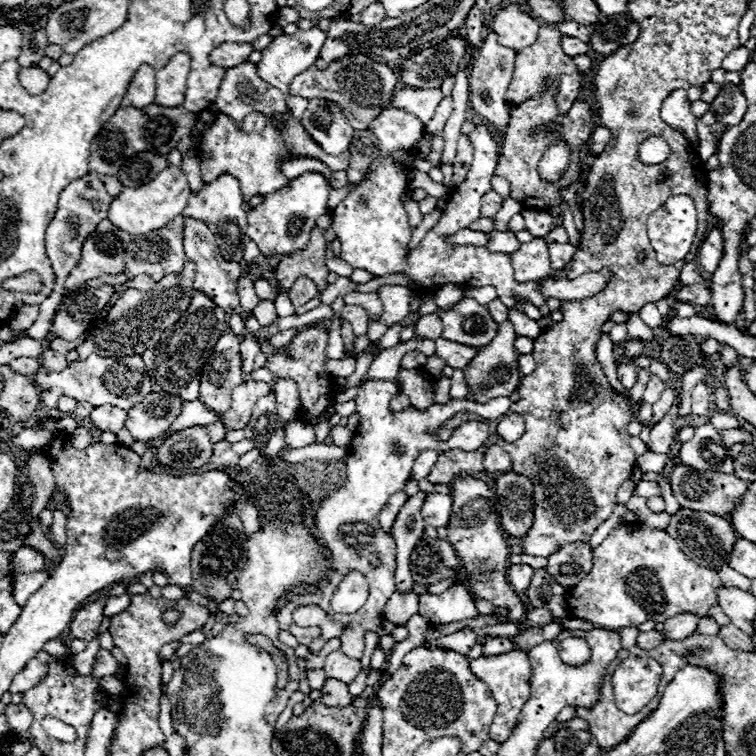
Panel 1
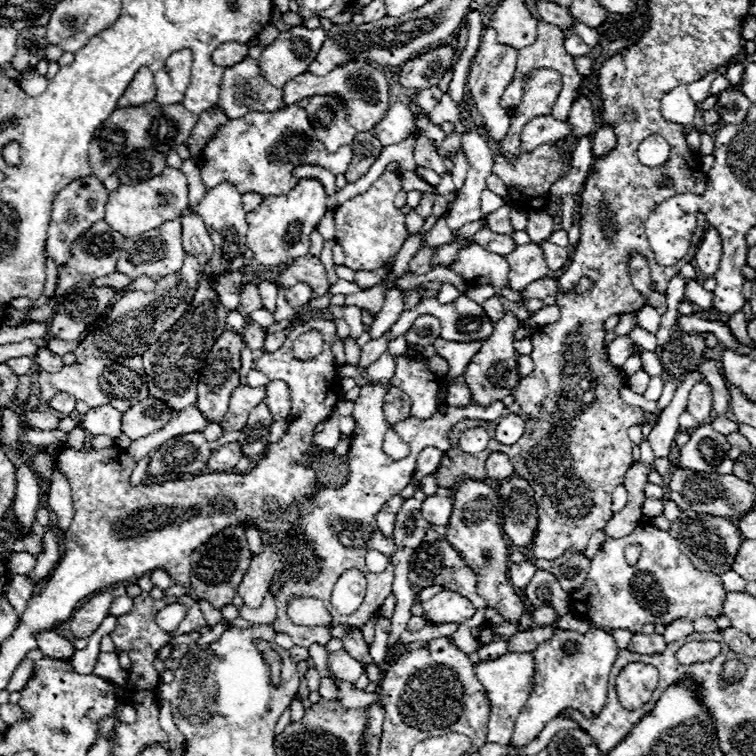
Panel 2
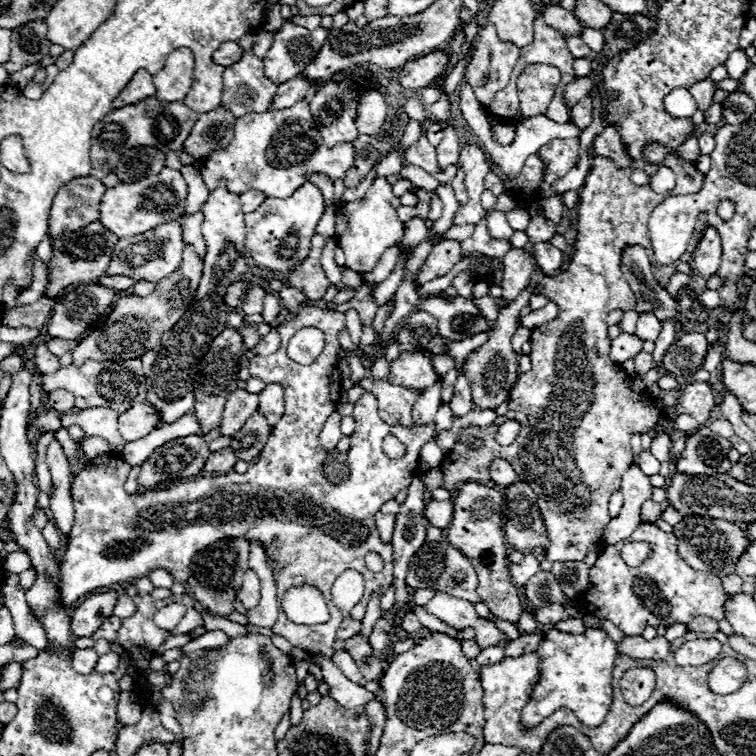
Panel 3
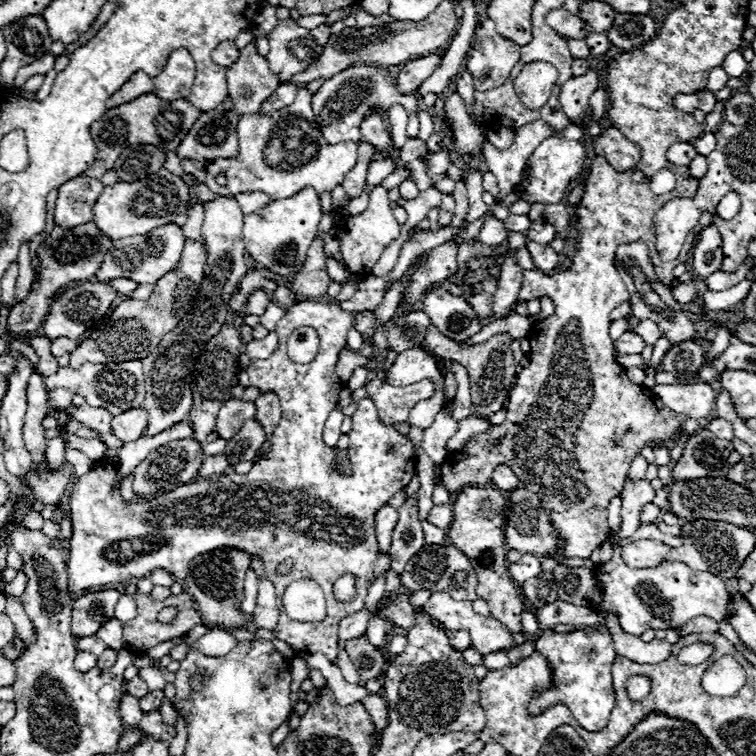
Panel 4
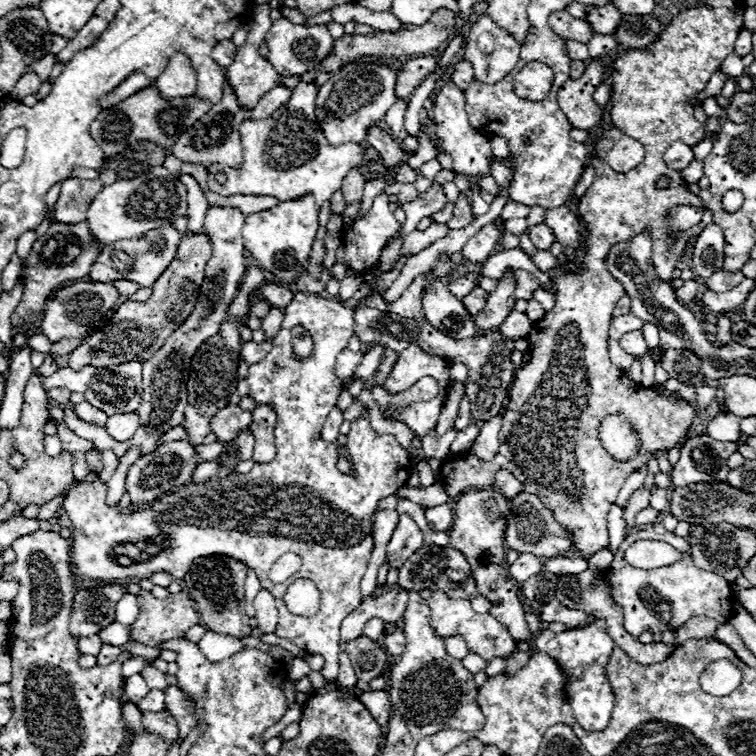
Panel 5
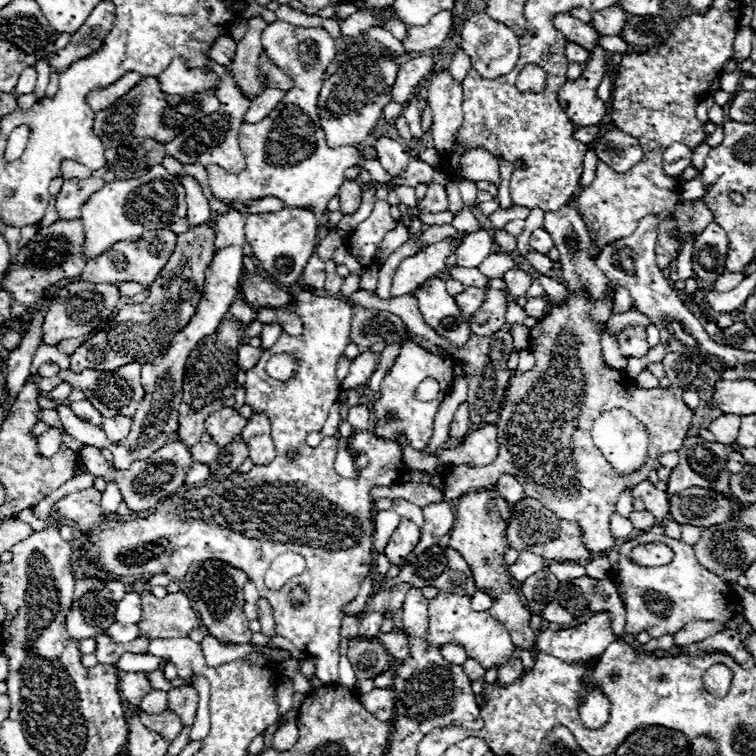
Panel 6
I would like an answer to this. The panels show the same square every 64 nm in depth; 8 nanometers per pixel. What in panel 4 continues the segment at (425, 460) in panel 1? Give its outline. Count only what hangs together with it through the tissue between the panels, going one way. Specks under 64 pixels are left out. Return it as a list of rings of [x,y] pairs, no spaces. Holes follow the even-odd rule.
[[[446,408],[438,414],[436,422],[424,430],[424,440],[422,440],[422,448],[424,452],[432,458],[434,464],[442,464],[448,450],[446,450],[446,440],[450,440],[458,430],[456,420],[446,412]]]

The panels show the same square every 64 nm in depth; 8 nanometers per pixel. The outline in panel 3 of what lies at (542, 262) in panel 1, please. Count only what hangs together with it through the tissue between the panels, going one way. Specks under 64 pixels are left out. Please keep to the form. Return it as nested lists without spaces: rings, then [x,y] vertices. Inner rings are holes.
[[[512,248],[504,258],[504,272],[502,272],[502,280],[500,280],[500,288],[502,288],[502,300],[506,304],[510,304],[528,284],[530,274],[538,268],[536,260],[532,254],[524,254],[522,248]]]

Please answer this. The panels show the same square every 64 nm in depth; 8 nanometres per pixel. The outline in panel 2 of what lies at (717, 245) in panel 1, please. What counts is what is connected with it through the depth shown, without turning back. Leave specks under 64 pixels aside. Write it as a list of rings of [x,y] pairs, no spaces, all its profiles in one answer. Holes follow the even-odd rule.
[[[708,228],[700,246],[698,246],[698,250],[696,250],[696,256],[694,256],[698,272],[704,274],[704,276],[712,276],[718,270],[720,256],[722,256],[720,234],[718,234],[718,230]]]

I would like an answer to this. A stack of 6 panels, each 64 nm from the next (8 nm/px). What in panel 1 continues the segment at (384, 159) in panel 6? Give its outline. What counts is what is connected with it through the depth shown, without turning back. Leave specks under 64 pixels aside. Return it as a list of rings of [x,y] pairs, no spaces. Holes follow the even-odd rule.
[[[358,54],[358,56],[344,56],[336,62],[332,62],[324,72],[316,68],[308,68],[308,72],[302,72],[292,80],[290,94],[292,96],[302,96],[302,98],[324,98],[336,102],[346,120],[352,124],[354,130],[364,130],[370,126],[370,122],[390,106],[390,98],[396,86],[396,74],[392,72],[390,66],[378,62],[376,58]]]

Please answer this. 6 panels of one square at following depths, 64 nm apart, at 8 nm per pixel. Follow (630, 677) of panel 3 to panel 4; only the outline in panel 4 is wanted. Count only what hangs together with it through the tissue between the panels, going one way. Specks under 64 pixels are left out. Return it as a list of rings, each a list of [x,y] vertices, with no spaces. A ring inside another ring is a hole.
[[[634,676],[634,678],[628,680],[626,690],[628,690],[628,696],[630,696],[632,700],[640,700],[640,698],[644,698],[644,696],[648,694],[650,682],[648,682],[648,678],[644,678],[644,676]]]

